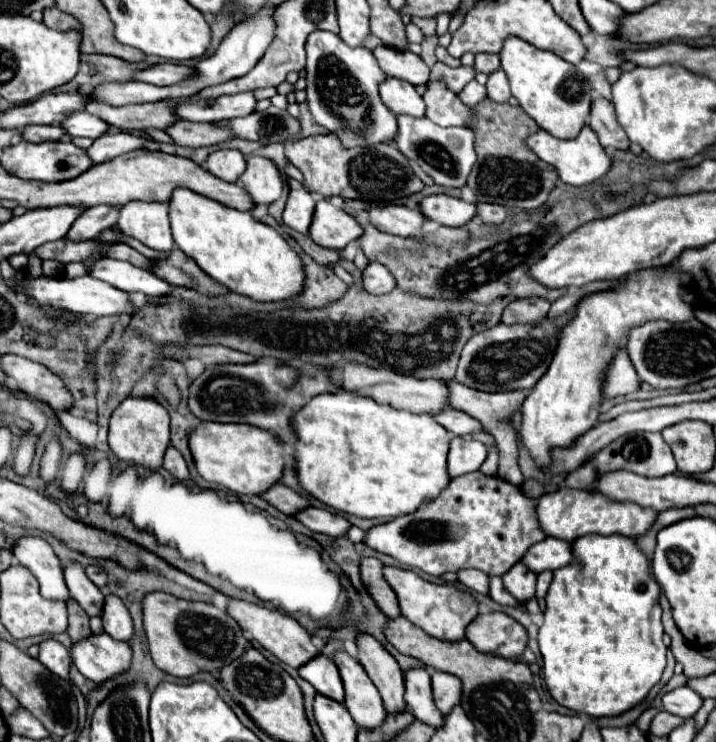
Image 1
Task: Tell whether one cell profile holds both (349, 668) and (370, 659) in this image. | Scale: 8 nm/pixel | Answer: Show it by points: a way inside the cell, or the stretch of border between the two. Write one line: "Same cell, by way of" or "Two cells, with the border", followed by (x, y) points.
Two cells, with the border (358, 661), (368, 673), (370, 680), (376, 685), (378, 692), (380, 692), (387, 713)

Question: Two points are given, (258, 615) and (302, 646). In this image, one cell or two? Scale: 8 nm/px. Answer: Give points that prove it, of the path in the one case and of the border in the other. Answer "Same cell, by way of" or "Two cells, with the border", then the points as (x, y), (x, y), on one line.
Same cell, by way of (283, 621)

